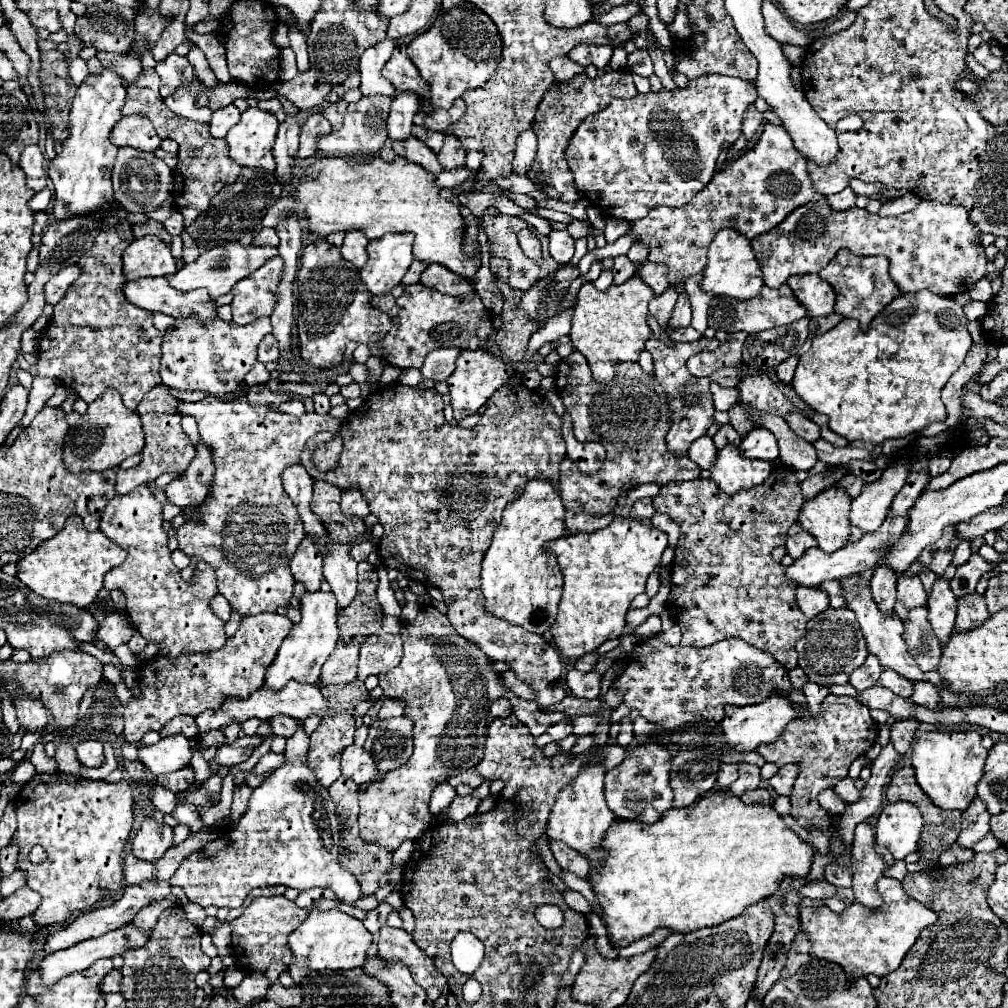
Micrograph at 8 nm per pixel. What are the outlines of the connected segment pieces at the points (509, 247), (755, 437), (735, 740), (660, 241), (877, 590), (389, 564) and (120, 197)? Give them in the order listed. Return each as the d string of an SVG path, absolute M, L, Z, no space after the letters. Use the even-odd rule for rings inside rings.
M484 214L484 230L488 232L488 240L490 240L490 254L492 256L502 256L502 258L508 258L510 260L510 286L518 288L518 290L528 290L530 288L530 280L522 274L524 270L528 270L534 260L526 258L526 254L522 252L518 240L516 240L516 234L522 230L522 228L530 228L528 222L524 222L522 218L516 218L516 216L488 216Z
M764 428L750 430L750 434L746 434L740 442L740 452L746 458L758 458L758 460L768 460L768 462L778 460L776 438L772 432Z
M772 694L770 698L766 698L766 702L754 704L754 706L730 706L724 710L724 718L720 722L722 734L724 734L724 742L726 746L734 748L736 752L752 752L756 750L760 744L772 744L780 738L780 734L784 732L786 724L794 718L796 710L792 708L790 698L780 698L778 694Z
M764 124L764 132L758 140L758 144L748 150L744 156L740 156L736 162L732 162L728 168L720 170L710 186L706 186L706 190L702 190L702 194L696 194L692 198L690 204L682 206L682 208L672 208L672 206L656 206L654 210L648 212L646 218L638 220L632 224L632 230L618 238L614 244L606 244L604 248L596 248L589 251L578 263L580 276L585 275L590 266L596 261L596 258L616 258L618 254L626 254L628 248L634 242L642 242L648 246L648 262L662 262L668 266L668 278L672 284L678 284L690 276L694 276L696 272L704 270L706 266L706 248L710 246L714 234L722 228L734 228L738 232L742 232L748 238L756 238L768 230L772 230L774 226L778 226L794 208L804 206L808 202L816 202L824 198L810 182L810 174L806 170L806 160L802 158L802 154L798 154L798 150L794 150L792 138L790 134L782 128L782 126L774 126L774 124Z
M874 570L870 590L872 590L872 600L876 602L882 614L894 612L894 602L896 602L894 586L896 586L896 574L890 574L890 570Z
M514 372L510 376L510 380L488 400L488 410L484 412L484 416L480 418L480 422L474 426L474 428L458 428L458 426L452 426L450 422L446 422L444 418L444 402L442 402L442 394L436 392L434 388L430 390L418 390L418 388L410 388L410 386L402 386L402 384L392 384L392 386L386 386L386 388L380 388L378 392L372 392L368 396L368 400L364 400L364 404L356 410L352 410L352 414L346 418L342 430L338 432L342 442L344 442L344 450L342 450L342 456L340 456L340 464L338 464L338 470L330 472L330 474L320 474L318 470L314 470L312 462L310 462L310 456L312 456L312 446L306 444L304 446L304 452L302 452L302 458L300 458L300 464L308 470L308 474L314 478L314 480L324 480L338 486L342 492L346 490L360 490L362 496L366 498L368 506L370 506L370 512L378 516L380 524L384 526L384 534L379 541L378 552L380 558L382 558L382 566L384 568L396 568L400 574L404 574L406 578L410 580L418 580L426 586L436 586L442 596L444 596L444 604L448 606L448 620L450 624L454 626L454 630L474 642L476 646L482 648L484 654L488 654L488 658L492 660L504 660L512 672L526 684L530 684L534 690L536 690L536 704L538 706L548 706L552 702L560 702L564 696L566 696L566 688L562 686L562 662L560 662L560 656L556 654L556 650L538 634L532 634L528 630L524 630L522 626L510 626L508 622L502 622L498 618L494 618L492 614L486 614L484 612L484 602L482 602L482 590L480 590L480 564L484 560L484 554L486 550L490 548L490 540L492 540L492 534L494 530L498 528L500 524L500 518L502 518L502 512L506 508L506 504L510 504L514 498L520 498L518 496L518 490L510 490L510 484L520 484L520 486L526 486L528 480L550 480L554 482L554 486L560 488L558 484L558 466L560 462L566 458L566 444L564 444L564 438L560 434L560 426L562 426L562 420L560 416L556 416L554 408L550 406L550 402L538 394L538 392L532 392L524 386L522 380L518 380L518 372Z
M120 148L114 170L112 170L114 196L124 206L126 212L152 212L162 206L172 194L172 170L152 152L142 152L134 148Z

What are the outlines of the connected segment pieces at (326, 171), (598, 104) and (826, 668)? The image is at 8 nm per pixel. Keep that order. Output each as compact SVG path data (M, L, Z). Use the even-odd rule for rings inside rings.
M322 158L308 166L302 172L298 192L294 196L306 206L308 212L308 222L310 222L310 232L328 236L332 232L348 232L348 230L360 230L366 234L368 240L382 238L388 232L412 232L416 236L414 240L414 258L426 264L442 264L454 274L460 274L468 282L476 282L476 272L482 266L482 256L476 252L474 256L464 254L462 244L464 244L464 228L466 220L460 214L460 206L442 198L440 188L436 186L434 174L426 172L422 166L406 160L406 158L396 158L392 162L384 162L382 158L368 158L362 164L346 160L346 158Z
M610 70L596 78L590 78L588 74L580 74L566 82L554 80L552 86L546 90L544 98L540 100L536 118L532 124L532 130L536 132L536 138L538 138L538 152L526 176L536 184L536 190L562 202L580 200L582 196L578 188L574 186L574 178L572 178L572 172L568 168L566 154L564 154L568 148L568 140L572 138L574 130L580 126L580 122L586 116L608 108L612 98L634 98L634 96L636 96L636 86L628 70Z
M828 608L822 614L808 620L804 636L796 642L796 652L798 652L798 666L806 672L808 680L822 686L846 684L850 672L854 668L860 668L868 656L866 640L856 622L856 614L848 608L840 610Z

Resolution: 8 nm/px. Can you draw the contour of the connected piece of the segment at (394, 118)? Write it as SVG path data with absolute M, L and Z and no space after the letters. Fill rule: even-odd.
M398 92L390 106L388 136L390 140L406 140L412 130L412 120L420 110L418 96L414 92Z

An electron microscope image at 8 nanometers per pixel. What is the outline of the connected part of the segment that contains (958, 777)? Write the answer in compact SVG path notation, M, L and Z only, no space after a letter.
M974 730L966 732L922 732L914 742L912 766L916 770L918 786L924 794L942 810L964 812L976 798L976 786L984 776L984 762L988 750L980 744L980 734Z

